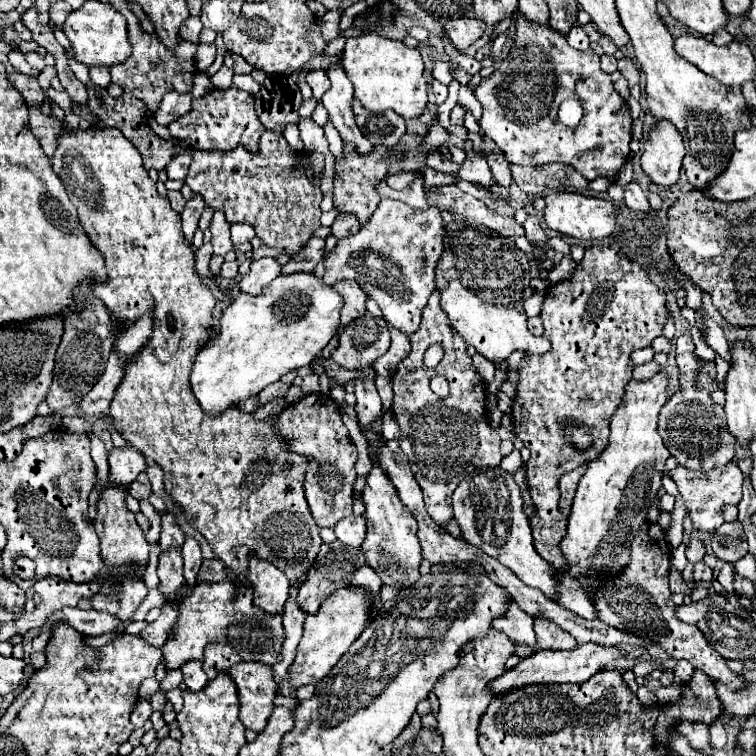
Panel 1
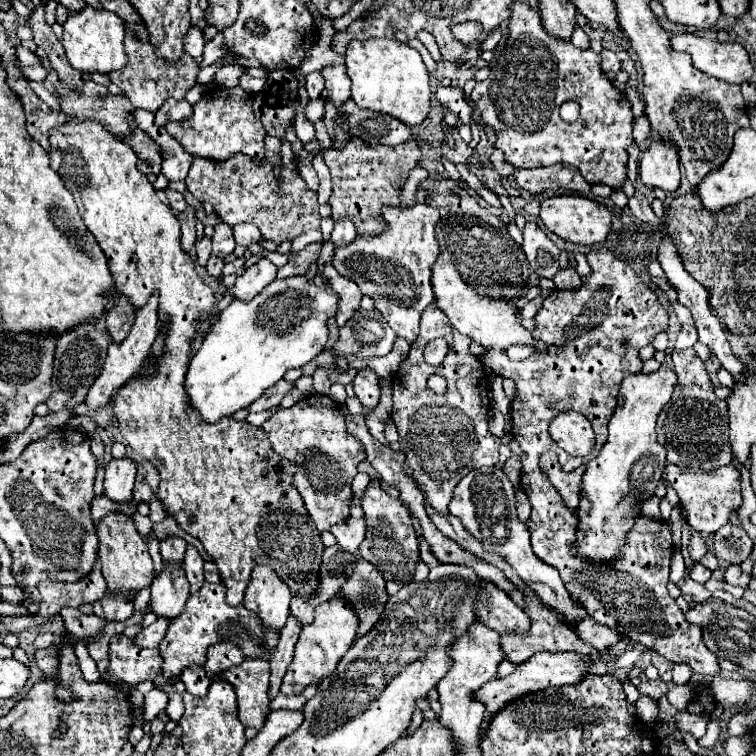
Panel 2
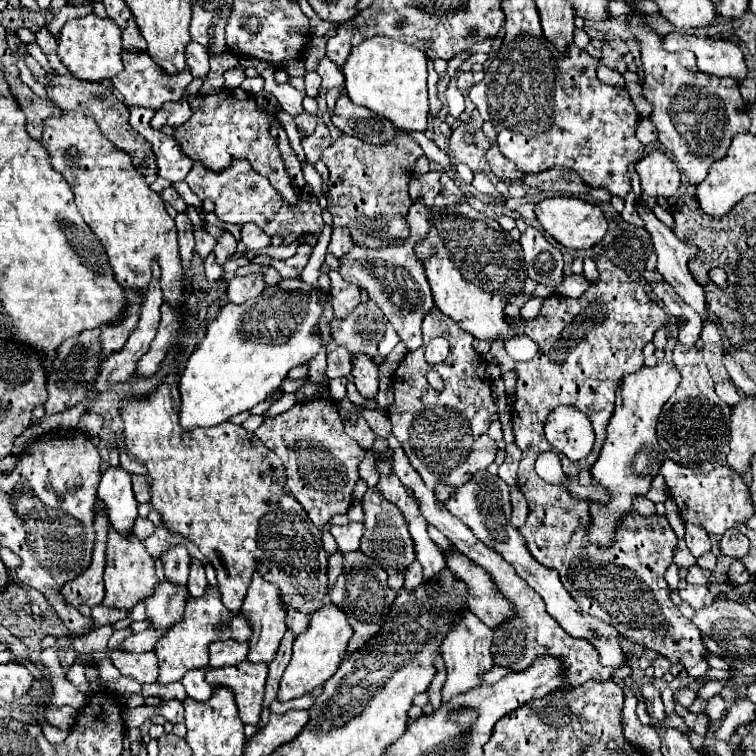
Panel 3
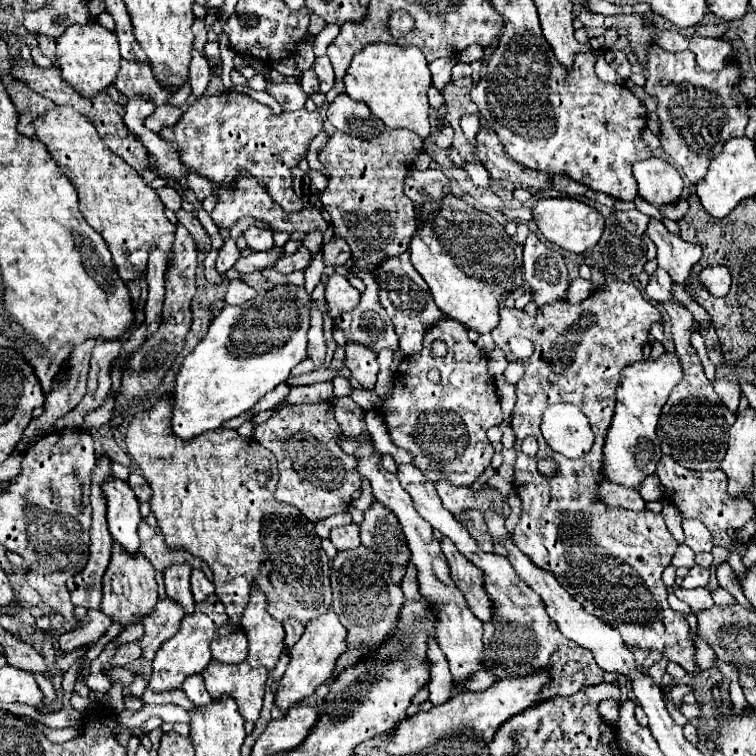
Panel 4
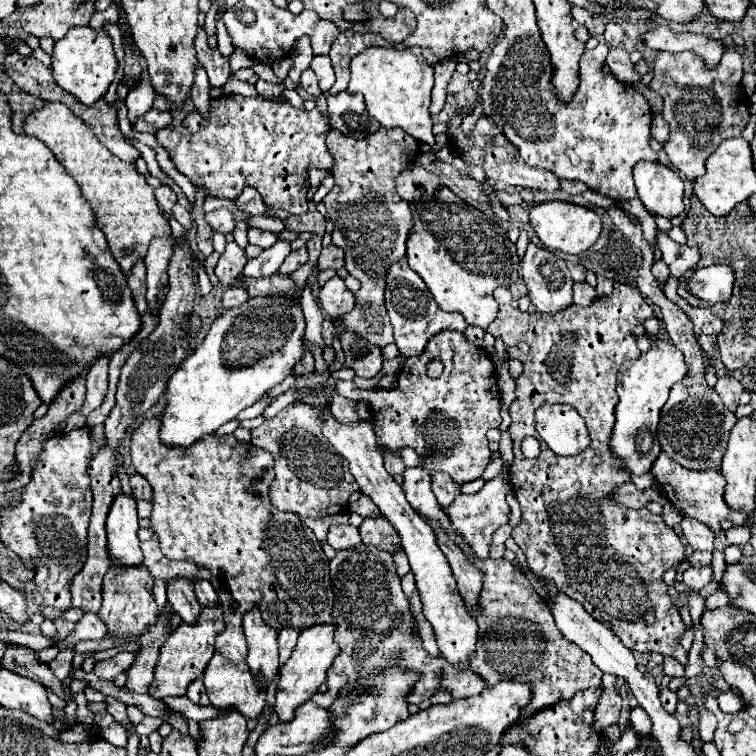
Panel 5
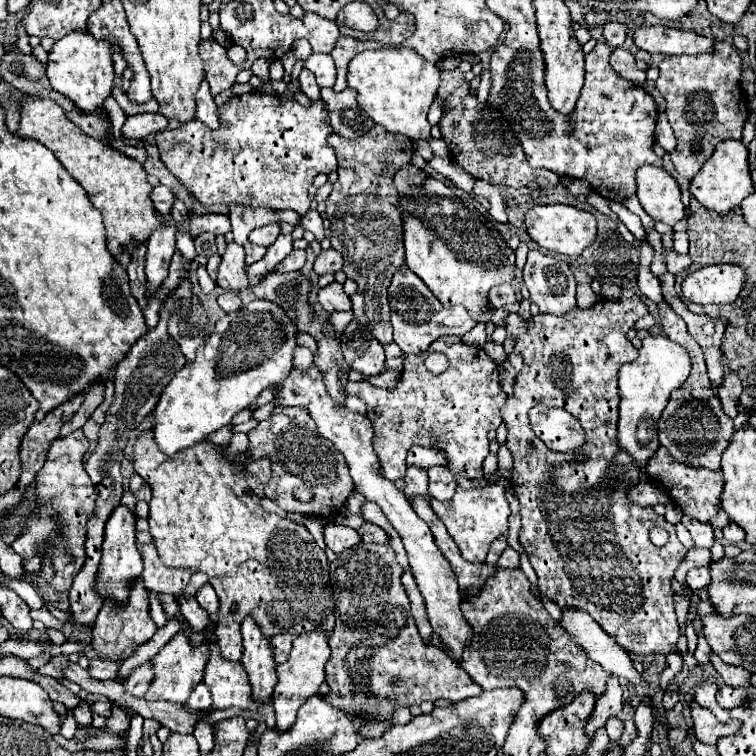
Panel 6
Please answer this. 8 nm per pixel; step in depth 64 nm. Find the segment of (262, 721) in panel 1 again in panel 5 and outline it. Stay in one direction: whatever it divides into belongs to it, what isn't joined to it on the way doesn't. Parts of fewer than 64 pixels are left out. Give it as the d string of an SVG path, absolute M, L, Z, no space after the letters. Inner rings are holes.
M218 652L214 654L214 658L208 662L208 666L204 670L204 686L208 690L208 698L214 708L238 710L246 718L258 718L262 714L264 704L266 704L264 692L258 688L258 682L252 676L246 662L230 662L224 656L220 656Z

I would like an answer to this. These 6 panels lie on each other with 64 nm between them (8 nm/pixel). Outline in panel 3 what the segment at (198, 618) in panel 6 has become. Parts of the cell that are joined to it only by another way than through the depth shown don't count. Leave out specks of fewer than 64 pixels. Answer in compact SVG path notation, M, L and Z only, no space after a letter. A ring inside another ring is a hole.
M174 546L170 548L164 558L162 558L162 564L164 564L164 574L166 574L166 580L174 586L182 586L186 588L186 582L188 582L188 570L190 570L190 556L186 552L184 546Z

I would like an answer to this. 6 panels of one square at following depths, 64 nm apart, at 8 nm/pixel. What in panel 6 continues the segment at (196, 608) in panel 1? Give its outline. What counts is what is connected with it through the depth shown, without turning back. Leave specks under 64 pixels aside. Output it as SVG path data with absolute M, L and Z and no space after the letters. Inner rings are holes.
M178 632L154 658L152 658L152 668L154 668L154 678L150 682L150 688L146 692L146 700L168 700L168 702L186 702L188 696L192 694L192 688L202 682L204 676L204 666L208 660L210 646L202 644L192 648L188 638Z

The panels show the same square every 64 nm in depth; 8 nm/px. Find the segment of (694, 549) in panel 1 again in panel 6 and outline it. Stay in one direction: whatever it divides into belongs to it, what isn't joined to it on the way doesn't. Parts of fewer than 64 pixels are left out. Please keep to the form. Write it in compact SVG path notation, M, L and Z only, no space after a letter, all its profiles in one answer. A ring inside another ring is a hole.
M684 514L682 518L682 524L686 526L686 530L692 534L692 540L696 546L700 548L712 548L712 542L714 542L714 530L710 524L704 524L704 522L698 522L696 518Z

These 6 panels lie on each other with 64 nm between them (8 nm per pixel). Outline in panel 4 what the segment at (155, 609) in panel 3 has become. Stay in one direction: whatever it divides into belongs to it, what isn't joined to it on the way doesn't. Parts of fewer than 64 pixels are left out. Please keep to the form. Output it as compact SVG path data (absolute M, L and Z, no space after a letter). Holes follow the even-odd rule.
M158 600L156 612L152 616L144 618L144 634L140 636L140 648L142 648L142 658L154 660L158 648L162 642L166 642L176 630L182 620L182 608L176 606L172 600Z

